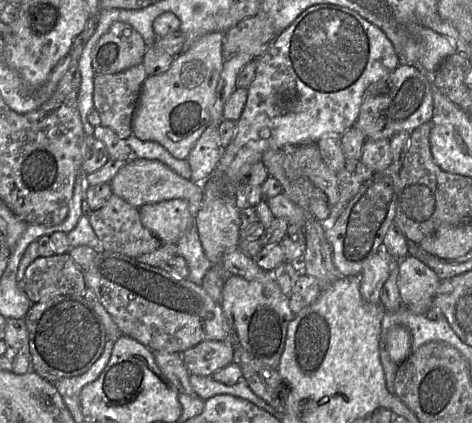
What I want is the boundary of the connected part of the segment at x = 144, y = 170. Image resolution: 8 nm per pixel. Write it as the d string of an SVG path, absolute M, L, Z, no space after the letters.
M132 157L127 163L118 171L115 177L110 182L112 191L117 196L123 198L129 204L140 208L145 204L156 203L169 199L184 199L188 202L190 212L194 216L194 225L195 225L195 216L200 210L202 205L202 200L204 196L204 191L202 184L195 183L191 179L186 179L178 175L176 172L171 170L167 165L162 163L159 160L151 160L145 158L136 158Z

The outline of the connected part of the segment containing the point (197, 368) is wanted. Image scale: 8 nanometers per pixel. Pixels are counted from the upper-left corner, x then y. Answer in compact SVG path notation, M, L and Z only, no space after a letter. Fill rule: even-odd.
M205 340L181 353L190 374L211 376L235 361L235 349L229 341Z

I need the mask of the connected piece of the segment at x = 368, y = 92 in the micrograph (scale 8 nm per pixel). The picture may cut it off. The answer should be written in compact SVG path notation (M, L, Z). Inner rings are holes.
M400 63L394 71L371 83L365 90L355 123L366 139L390 139L400 131L411 132L433 116L434 86L431 78L416 66Z

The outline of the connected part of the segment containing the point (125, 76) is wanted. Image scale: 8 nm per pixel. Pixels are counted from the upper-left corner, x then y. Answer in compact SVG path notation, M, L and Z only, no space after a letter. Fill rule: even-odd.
M143 62L114 74L96 73L94 76L93 104L101 117L101 126L112 129L119 137L127 139L132 135L132 121L141 90L148 74Z

